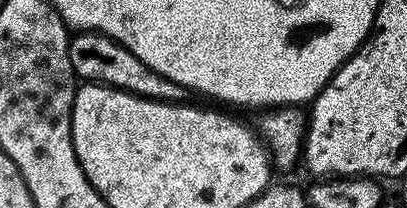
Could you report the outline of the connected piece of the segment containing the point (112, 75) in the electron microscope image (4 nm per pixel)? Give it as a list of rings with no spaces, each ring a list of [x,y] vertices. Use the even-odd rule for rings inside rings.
[[[75,32],[70,39],[68,59],[72,59],[72,71],[82,83],[112,86],[114,89],[122,89],[125,93],[153,101],[182,103],[188,97],[188,91],[183,85],[172,83],[172,79],[164,79],[164,75],[152,71],[148,63],[140,63],[140,59],[136,59],[136,55],[128,51],[128,47],[124,47],[116,39],[103,33]]]

